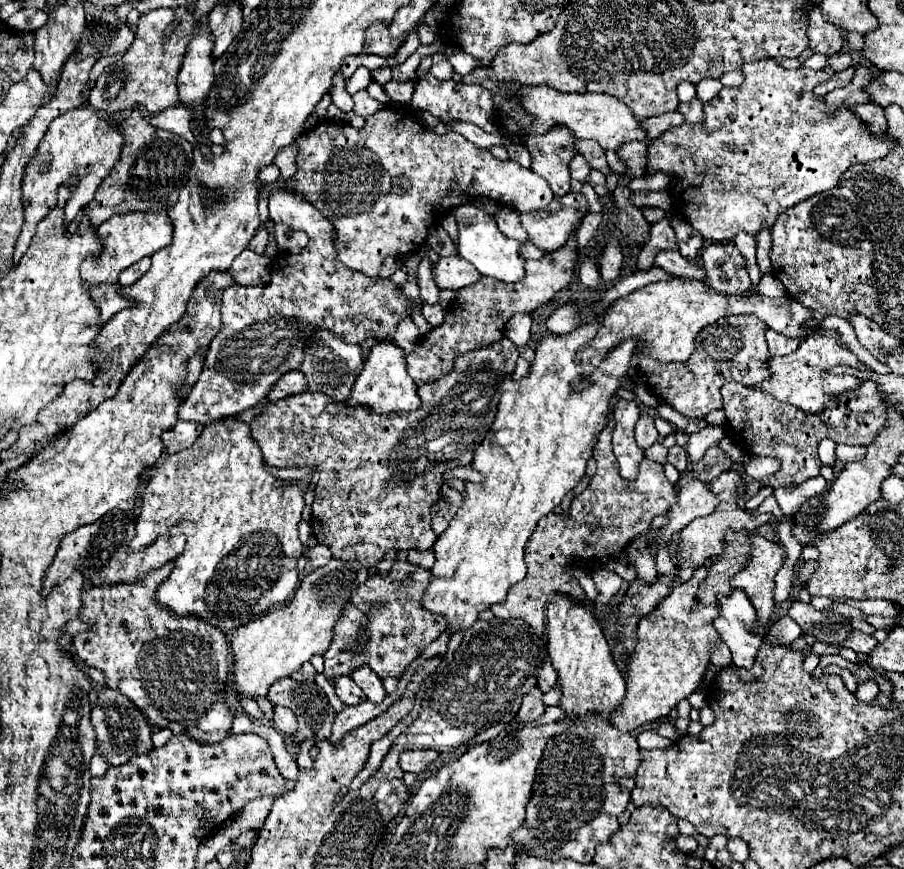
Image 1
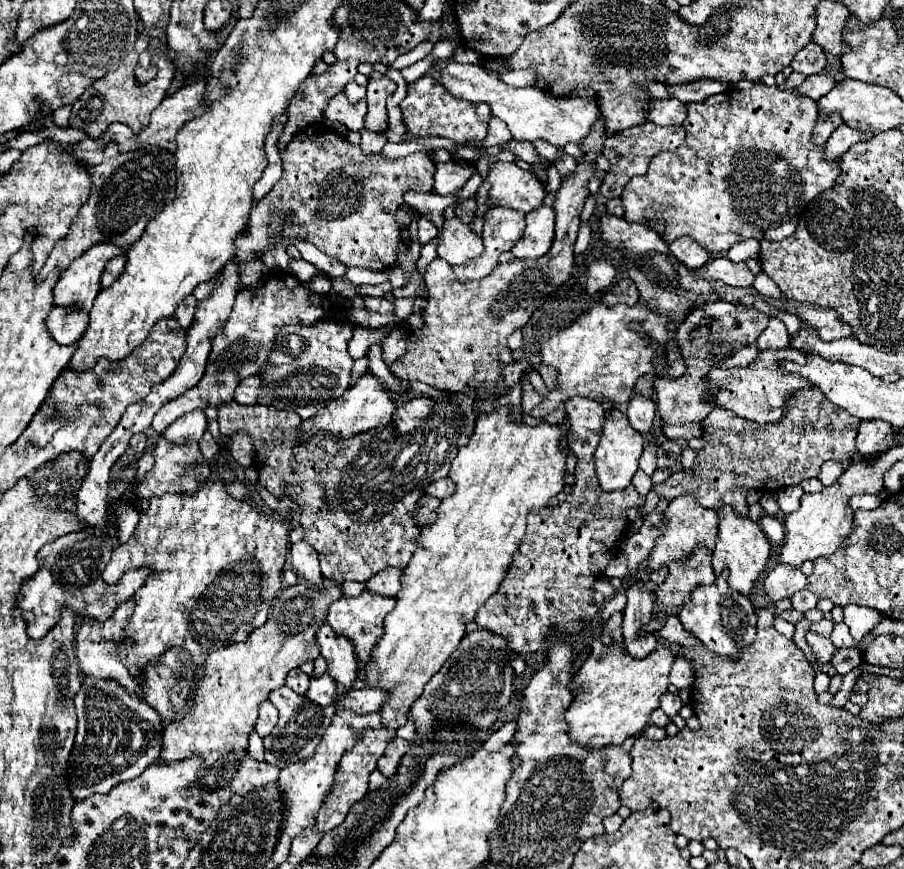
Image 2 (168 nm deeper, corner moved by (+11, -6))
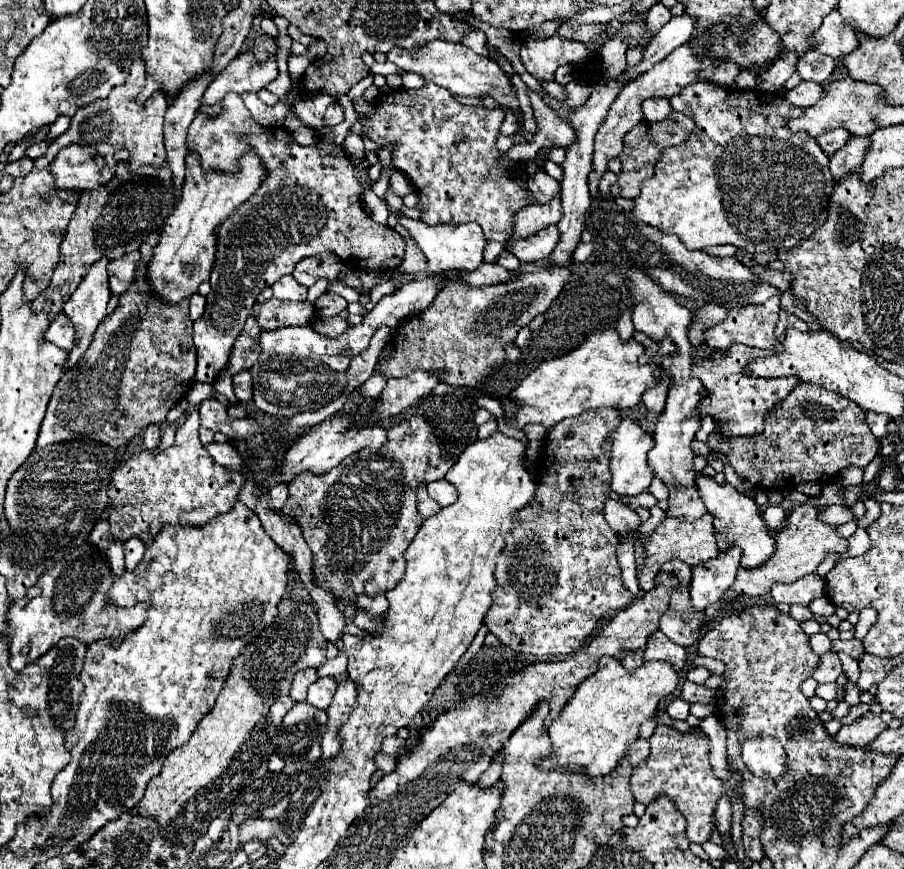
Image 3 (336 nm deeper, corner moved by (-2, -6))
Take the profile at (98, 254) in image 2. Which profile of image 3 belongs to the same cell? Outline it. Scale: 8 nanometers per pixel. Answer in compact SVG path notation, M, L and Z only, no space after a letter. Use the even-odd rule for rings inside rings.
M99 260L95 262L95 266L89 268L87 276L83 278L83 282L77 286L77 290L71 294L71 298L65 302L63 306L63 314L73 322L75 326L75 346L71 348L69 356L67 356L67 362L65 362L65 368L73 368L77 364L77 360L83 356L83 352L89 348L91 340L93 340L93 334L95 334L95 328L103 322L103 318L107 316L107 302L111 298L111 290L109 290L109 282L107 282L107 266L109 260Z

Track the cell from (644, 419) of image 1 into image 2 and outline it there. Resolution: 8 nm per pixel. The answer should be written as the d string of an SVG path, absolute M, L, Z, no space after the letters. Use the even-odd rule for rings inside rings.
M634 396L628 402L628 410L626 416L632 424L634 430L638 430L640 434L648 434L652 430L652 420L656 414L656 404L650 398L642 398L642 396Z

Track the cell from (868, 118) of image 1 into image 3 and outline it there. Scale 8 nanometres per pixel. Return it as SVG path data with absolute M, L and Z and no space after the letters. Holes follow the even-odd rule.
M851 136L847 146L829 158L829 170L833 180L841 182L845 176L855 174L863 162L863 154L867 152L867 148L869 148L867 138Z

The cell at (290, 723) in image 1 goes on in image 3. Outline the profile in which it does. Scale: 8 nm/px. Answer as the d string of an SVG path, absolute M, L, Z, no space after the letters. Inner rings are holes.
M281 696L281 698L271 706L271 720L273 720L273 724L279 726L281 720L283 720L283 716L285 716L293 706L295 706L295 702L293 702L289 696Z

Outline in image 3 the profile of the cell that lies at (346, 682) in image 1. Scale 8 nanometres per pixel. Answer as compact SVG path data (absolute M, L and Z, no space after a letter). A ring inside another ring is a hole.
M327 676L327 678L319 678L317 682L313 682L309 686L309 694L307 694L307 702L319 710L325 710L331 700L333 700L333 694L335 694L335 688L337 688L337 682L333 676Z

